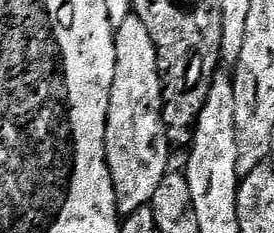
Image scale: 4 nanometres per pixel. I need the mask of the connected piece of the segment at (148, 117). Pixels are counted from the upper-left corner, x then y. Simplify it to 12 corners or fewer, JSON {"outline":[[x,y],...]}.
{"outline":[[115,29],[106,158],[121,217],[168,175],[153,52]]}

